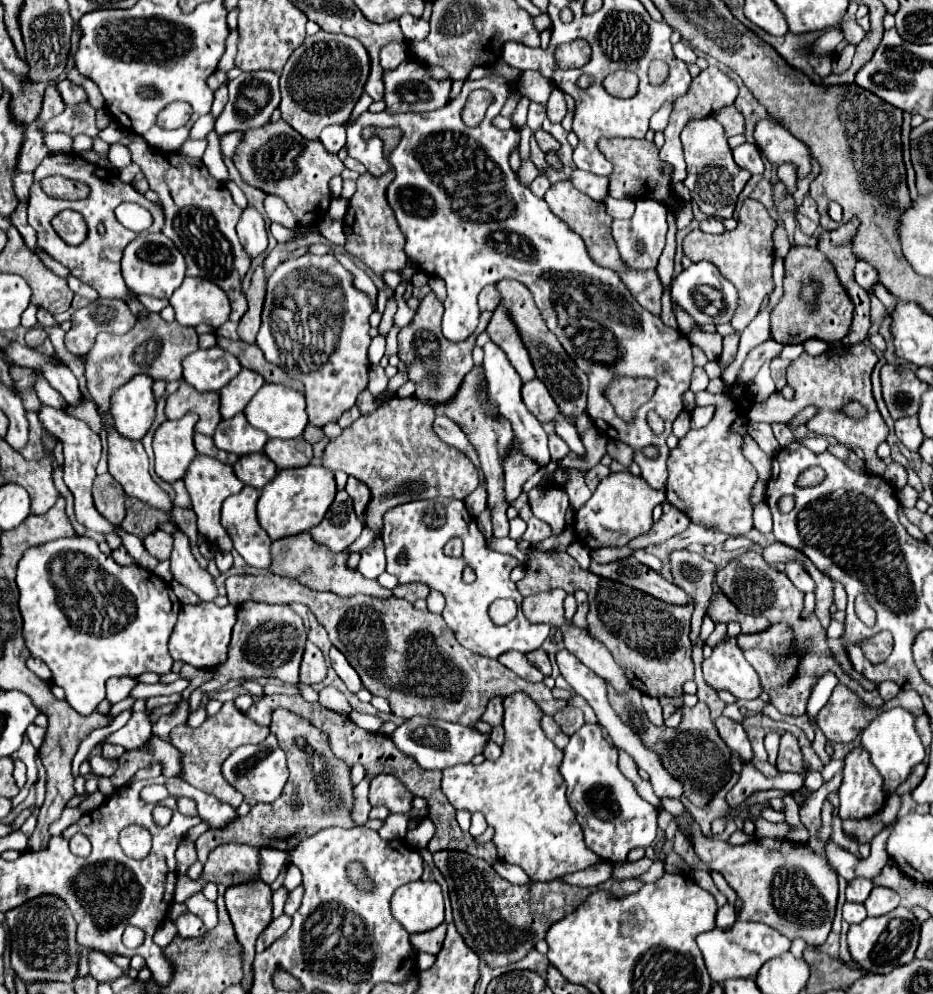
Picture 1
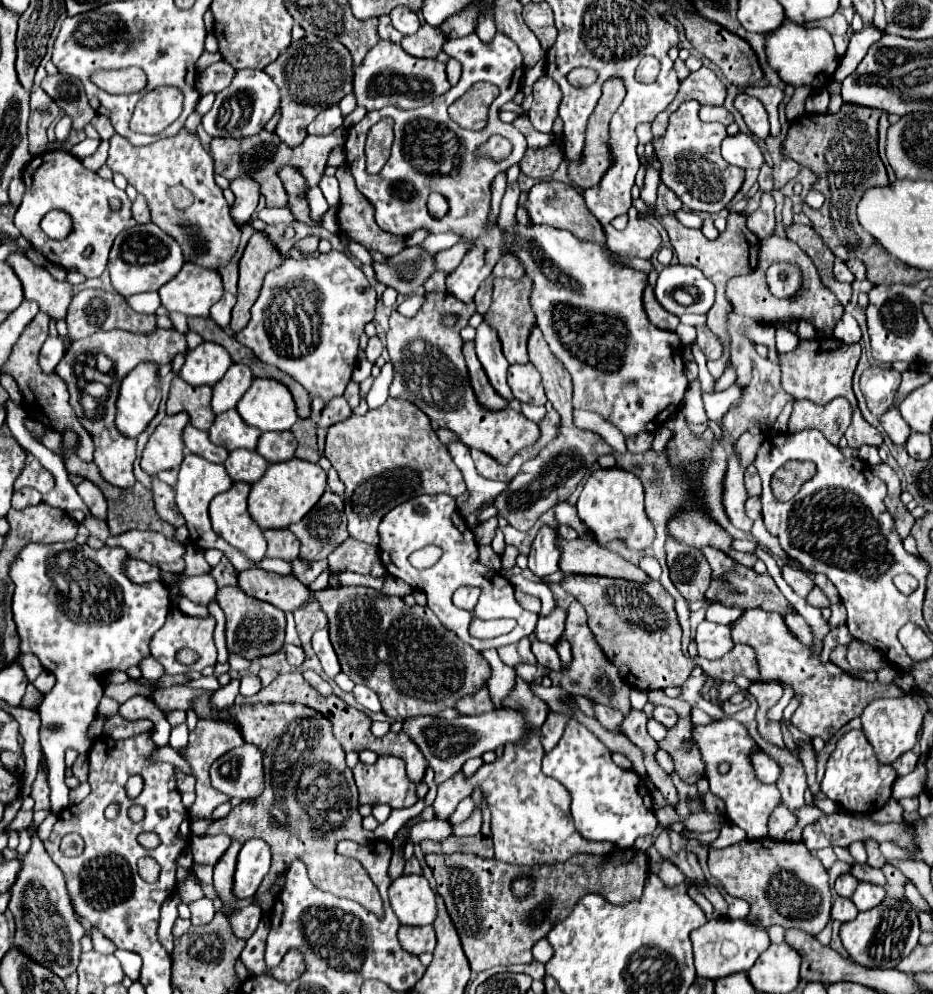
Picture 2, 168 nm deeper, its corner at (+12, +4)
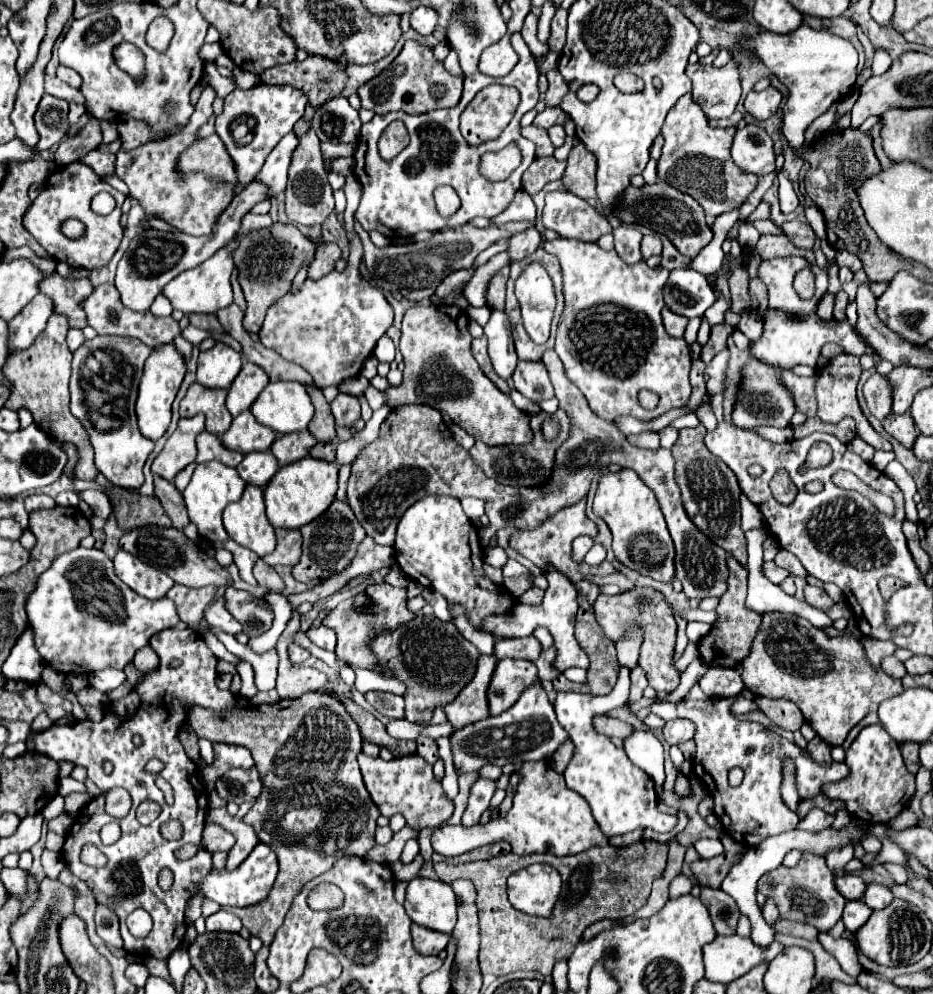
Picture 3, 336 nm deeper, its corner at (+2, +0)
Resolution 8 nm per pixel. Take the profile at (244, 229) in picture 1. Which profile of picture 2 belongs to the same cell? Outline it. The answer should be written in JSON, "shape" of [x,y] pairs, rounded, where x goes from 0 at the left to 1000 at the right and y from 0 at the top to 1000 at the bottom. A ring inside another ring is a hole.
{"shape":[[[254,179],[254,181],[248,183],[245,189],[252,195],[252,205],[248,207],[245,215],[248,215],[248,221],[258,229],[269,221],[269,217],[275,209],[278,185],[267,181],[267,179]]]}

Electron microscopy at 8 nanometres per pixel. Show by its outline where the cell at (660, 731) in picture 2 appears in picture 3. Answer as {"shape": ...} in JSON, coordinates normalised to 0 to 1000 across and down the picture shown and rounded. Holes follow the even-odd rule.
{"shape":[[[681,734],[668,744],[668,753],[678,769],[689,773],[702,787],[704,793],[711,791],[711,751],[696,734]]]}

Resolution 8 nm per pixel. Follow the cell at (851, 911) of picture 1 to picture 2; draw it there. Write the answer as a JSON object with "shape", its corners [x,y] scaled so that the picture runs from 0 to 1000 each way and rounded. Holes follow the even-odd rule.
{"shape":[[[897,903],[893,907],[893,915],[891,915],[891,924],[893,926],[910,928],[910,926],[916,926],[919,920],[921,920],[921,915],[916,913],[916,909],[910,903]]]}

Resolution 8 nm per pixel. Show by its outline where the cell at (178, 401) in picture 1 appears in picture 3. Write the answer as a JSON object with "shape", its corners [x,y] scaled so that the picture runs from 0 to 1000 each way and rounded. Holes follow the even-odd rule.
{"shape":[[[207,384],[194,402],[192,416],[194,421],[205,421],[209,416],[220,416],[220,433],[230,435],[233,439],[239,439],[241,433],[245,433],[250,419],[245,416],[241,408],[243,392],[226,392],[215,388],[213,384]]]}

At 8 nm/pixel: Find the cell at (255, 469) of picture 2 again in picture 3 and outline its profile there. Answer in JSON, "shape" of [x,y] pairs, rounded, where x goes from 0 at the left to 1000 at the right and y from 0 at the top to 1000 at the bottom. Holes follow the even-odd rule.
{"shape":[[[284,453],[284,455],[265,457],[260,465],[254,469],[254,475],[265,487],[284,489],[293,481],[297,471],[299,471],[297,461],[288,453]]]}

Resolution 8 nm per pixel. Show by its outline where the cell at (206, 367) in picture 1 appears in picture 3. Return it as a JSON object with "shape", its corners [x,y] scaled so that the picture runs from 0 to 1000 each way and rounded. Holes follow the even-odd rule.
{"shape":[[[239,344],[213,356],[211,384],[224,390],[245,390],[260,368],[260,358]]]}

